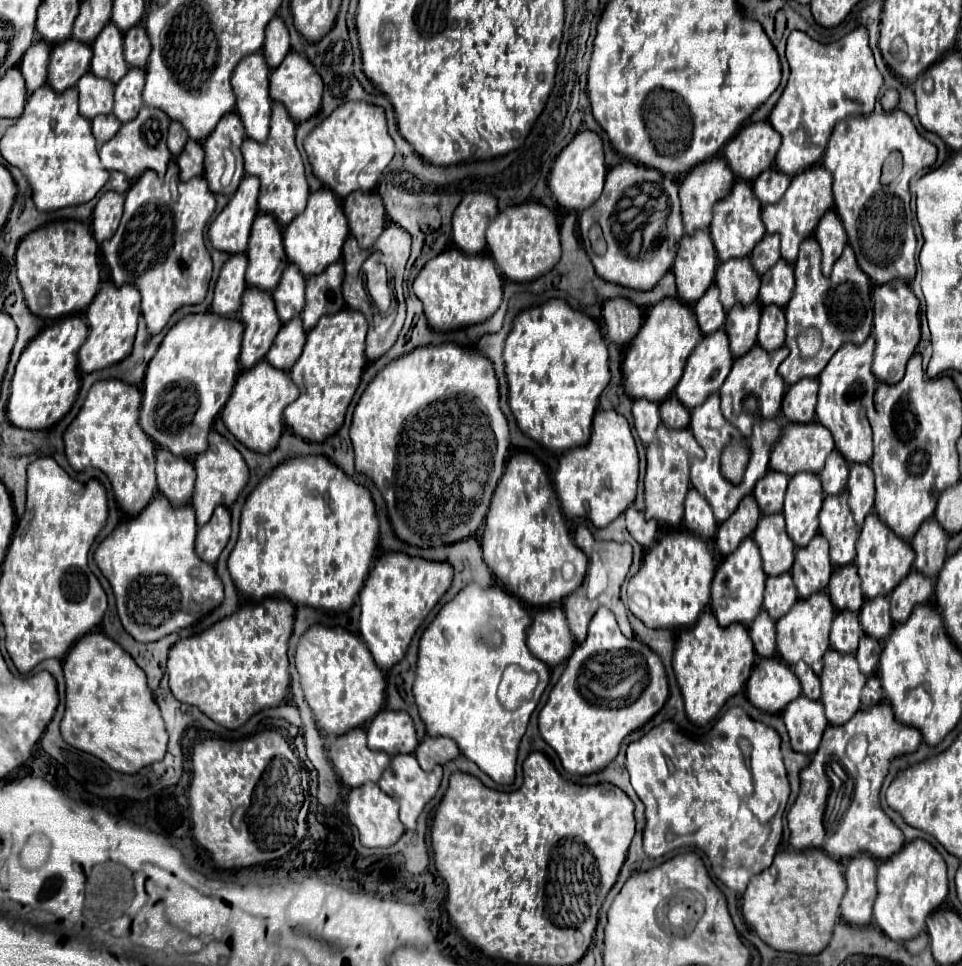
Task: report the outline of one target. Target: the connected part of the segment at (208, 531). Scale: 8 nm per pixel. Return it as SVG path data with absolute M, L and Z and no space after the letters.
M217 506L207 526L199 528L195 552L209 564L215 564L231 534L231 516L225 506Z

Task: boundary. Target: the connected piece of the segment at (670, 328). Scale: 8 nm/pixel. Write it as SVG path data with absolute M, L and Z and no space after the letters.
M667 296L661 302L657 302L655 306L651 306L647 310L647 318L643 322L645 324L641 324L637 336L627 344L627 350L625 350L625 358L623 358L623 366L621 366L621 370L623 370L623 386L625 386L625 392L631 398L647 398L651 402L663 402L673 392L677 382L681 380L687 356L691 354L691 350L701 340L701 330L699 330L699 322L695 318L693 306L681 302L675 296Z

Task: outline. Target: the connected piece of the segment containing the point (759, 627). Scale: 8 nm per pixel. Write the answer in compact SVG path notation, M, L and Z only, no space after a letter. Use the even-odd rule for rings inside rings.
M761 610L757 614L753 624L749 626L749 634L759 656L775 656L777 630L775 630L775 620L767 614L767 610Z

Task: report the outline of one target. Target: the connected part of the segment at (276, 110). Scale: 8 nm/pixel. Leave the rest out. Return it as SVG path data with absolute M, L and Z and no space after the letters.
M273 102L271 132L269 132L267 140L255 142L251 138L245 138L241 152L243 152L243 160L245 160L245 172L253 174L261 180L259 210L273 214L283 226L287 226L297 214L301 214L305 210L309 186L307 186L301 154L295 146L295 122L291 120L291 116L287 114L287 110L281 102Z

